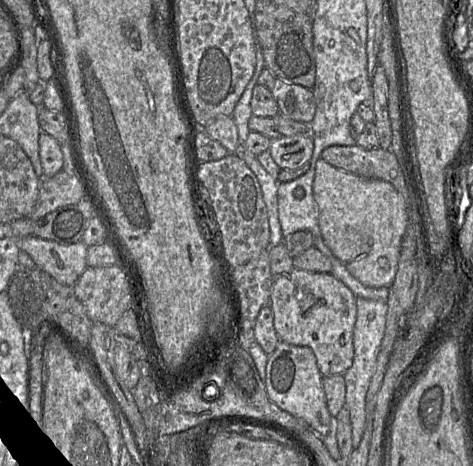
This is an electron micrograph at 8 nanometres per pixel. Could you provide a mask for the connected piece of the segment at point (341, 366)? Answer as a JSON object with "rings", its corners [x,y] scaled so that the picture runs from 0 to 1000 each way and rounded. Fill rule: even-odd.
{"rings":[[[619,575],[611,586],[581,594],[569,657],[577,672],[577,695],[590,732],[653,745],[668,766],[681,807],[727,803],[742,788],[748,764],[746,706],[755,678],[753,635],[700,586],[653,584]]]}

